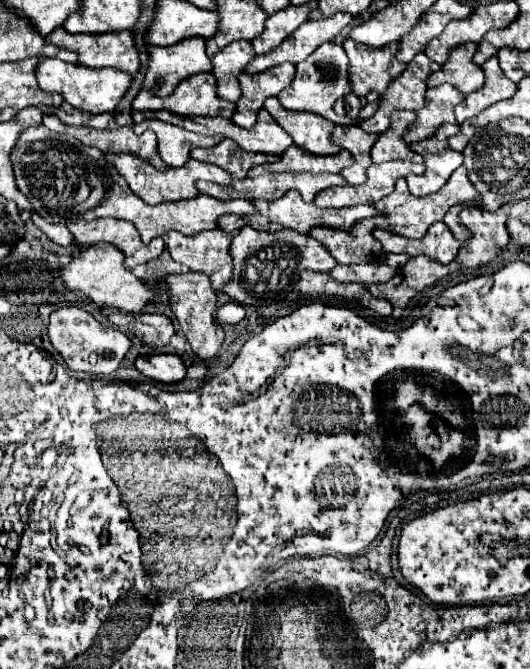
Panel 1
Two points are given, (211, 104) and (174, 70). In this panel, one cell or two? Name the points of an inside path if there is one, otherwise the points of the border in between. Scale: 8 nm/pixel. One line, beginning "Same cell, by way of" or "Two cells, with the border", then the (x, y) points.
Two cells, with the border (162, 97), (171, 96), (176, 91), (176, 88), (178, 88), (179, 83), (182, 83), (183, 79), (190, 78), (191, 75), (213, 72)

